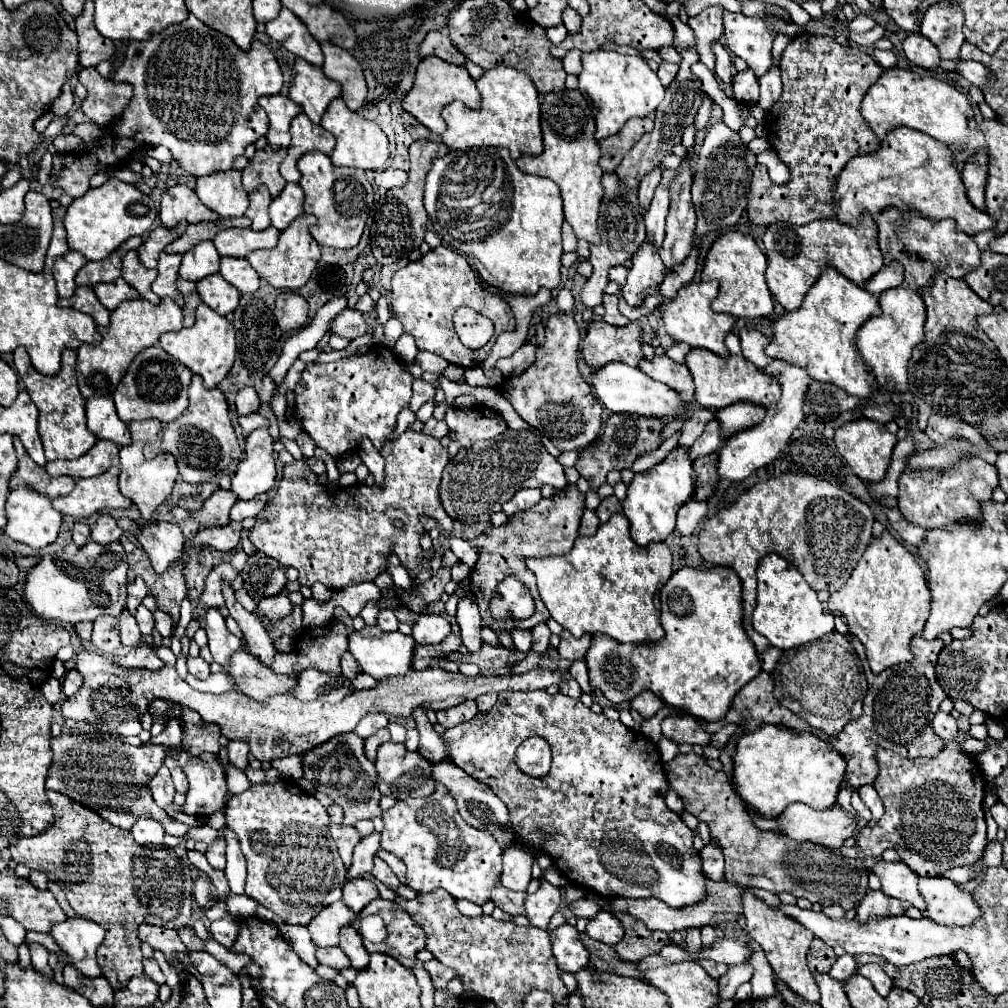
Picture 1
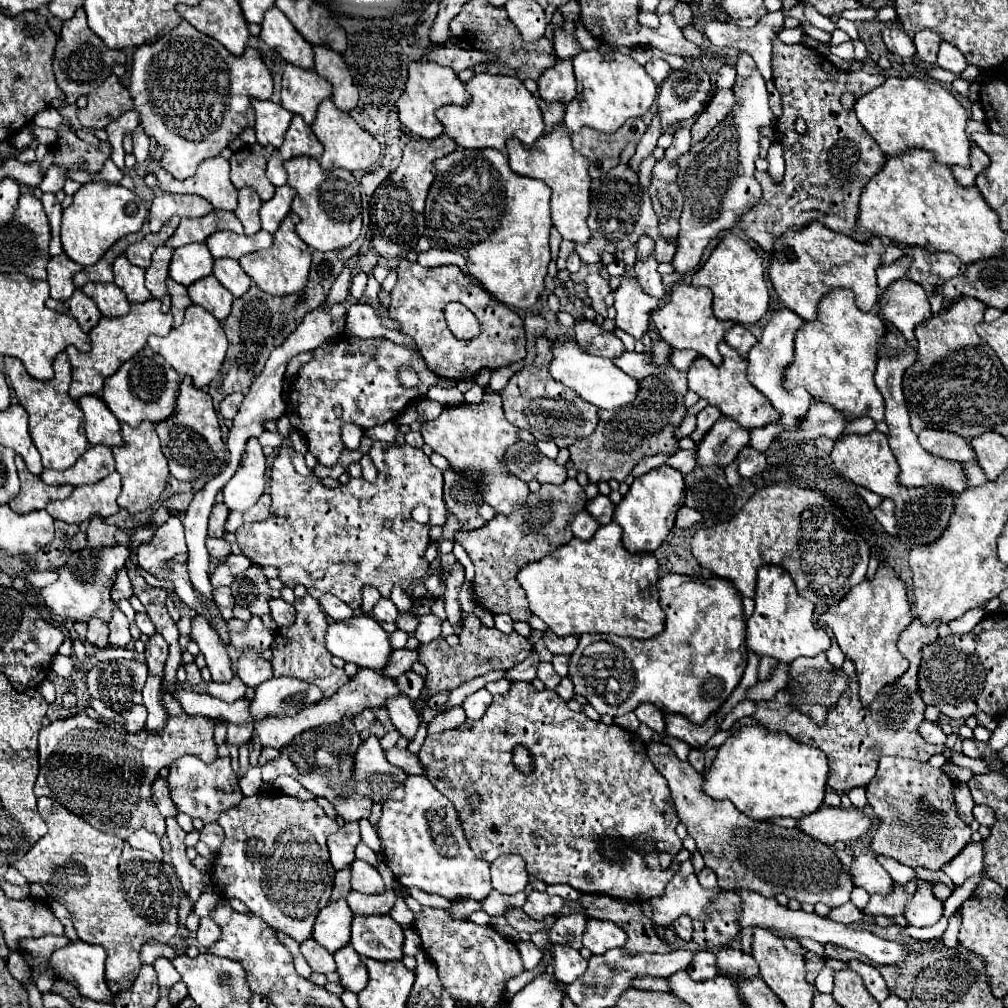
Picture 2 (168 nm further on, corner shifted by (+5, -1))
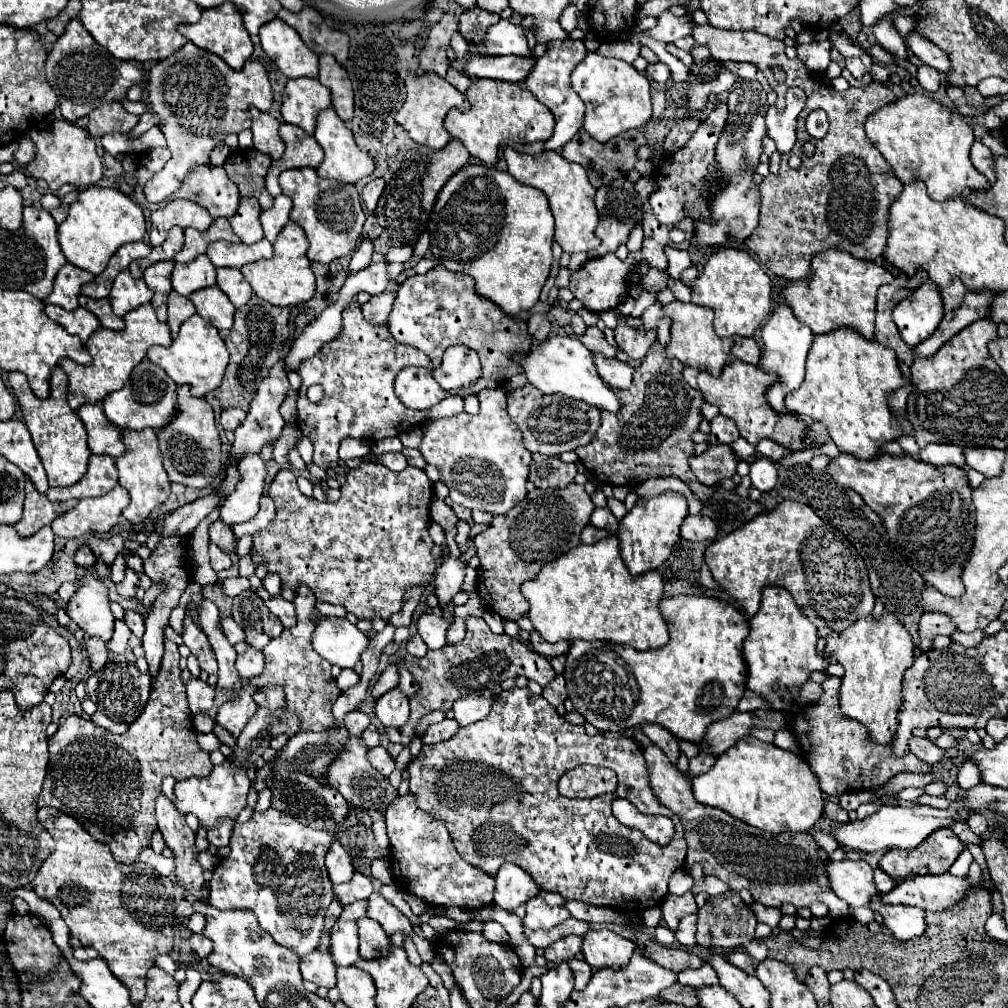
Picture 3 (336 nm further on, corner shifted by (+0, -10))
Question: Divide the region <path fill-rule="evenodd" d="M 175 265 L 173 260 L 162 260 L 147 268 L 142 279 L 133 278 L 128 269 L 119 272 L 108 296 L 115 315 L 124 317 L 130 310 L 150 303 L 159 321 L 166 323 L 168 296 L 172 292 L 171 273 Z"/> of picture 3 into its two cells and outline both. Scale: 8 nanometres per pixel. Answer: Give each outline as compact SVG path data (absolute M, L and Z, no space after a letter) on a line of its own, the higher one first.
M162 260L147 268L142 276L142 280L154 292L150 304L155 308L159 321L163 323L168 320L168 296L172 292L171 273L175 265L173 260Z
M122 270L113 281L108 296L116 316L124 317L127 312L151 302L154 292L142 279L135 279L129 270Z

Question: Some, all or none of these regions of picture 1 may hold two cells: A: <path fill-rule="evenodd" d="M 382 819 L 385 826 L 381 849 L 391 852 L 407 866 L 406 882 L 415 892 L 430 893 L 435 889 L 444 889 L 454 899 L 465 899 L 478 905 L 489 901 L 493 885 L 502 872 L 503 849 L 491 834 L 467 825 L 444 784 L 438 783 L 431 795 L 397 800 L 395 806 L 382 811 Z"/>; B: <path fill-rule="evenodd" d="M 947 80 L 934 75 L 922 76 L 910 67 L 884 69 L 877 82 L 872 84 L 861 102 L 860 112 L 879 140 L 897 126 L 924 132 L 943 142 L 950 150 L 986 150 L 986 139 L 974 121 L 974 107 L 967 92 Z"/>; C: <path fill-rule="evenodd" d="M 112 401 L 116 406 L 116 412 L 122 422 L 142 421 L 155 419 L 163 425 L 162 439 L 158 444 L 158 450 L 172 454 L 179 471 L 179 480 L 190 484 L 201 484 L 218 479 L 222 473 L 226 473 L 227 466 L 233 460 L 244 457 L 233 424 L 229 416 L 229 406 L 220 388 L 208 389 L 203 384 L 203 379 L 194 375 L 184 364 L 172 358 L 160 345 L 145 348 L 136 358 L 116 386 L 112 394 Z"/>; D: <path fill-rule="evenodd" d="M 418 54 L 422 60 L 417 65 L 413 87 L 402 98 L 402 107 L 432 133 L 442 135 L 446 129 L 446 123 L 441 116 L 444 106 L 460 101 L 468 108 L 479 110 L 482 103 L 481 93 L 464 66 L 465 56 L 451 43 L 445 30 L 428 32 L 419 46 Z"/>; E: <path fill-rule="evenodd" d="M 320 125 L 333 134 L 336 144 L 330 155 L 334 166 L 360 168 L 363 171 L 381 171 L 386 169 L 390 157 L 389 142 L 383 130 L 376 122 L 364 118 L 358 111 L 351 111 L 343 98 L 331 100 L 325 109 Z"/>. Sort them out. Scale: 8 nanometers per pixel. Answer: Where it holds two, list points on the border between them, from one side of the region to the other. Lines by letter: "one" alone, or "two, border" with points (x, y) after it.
A: one
B: one
C: two, border (193, 374), (188, 386), (186, 408), (173, 421), (163, 426)
D: two, border (422, 59), (427, 55), (436, 55), (446, 61), (463, 65)
E: one

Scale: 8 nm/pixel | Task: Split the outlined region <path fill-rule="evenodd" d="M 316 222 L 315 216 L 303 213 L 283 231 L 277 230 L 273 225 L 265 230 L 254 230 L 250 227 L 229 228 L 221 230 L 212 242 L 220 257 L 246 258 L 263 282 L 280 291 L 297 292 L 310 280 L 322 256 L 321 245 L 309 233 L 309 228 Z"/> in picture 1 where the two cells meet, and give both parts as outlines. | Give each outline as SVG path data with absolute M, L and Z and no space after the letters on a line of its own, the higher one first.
M303 213L295 218L286 230L280 231L278 244L274 248L253 250L246 256L246 260L253 266L263 282L269 283L280 291L297 292L310 280L322 256L321 245L309 233L309 228L316 222L315 216Z
M273 225L265 230L236 227L221 230L212 242L220 257L246 258L253 250L274 248L279 237L280 231Z

